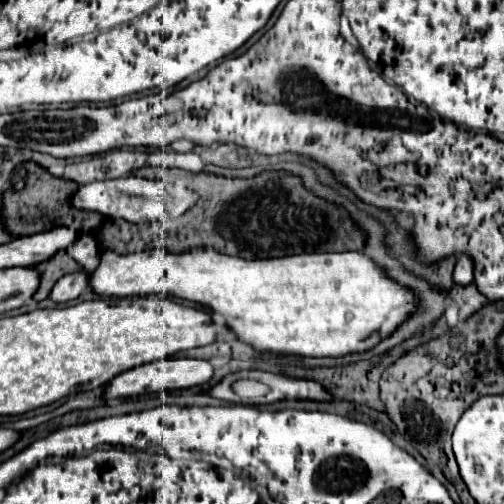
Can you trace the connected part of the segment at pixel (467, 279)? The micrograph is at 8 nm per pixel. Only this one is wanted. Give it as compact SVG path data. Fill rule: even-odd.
M458 257L452 279L456 285L462 285L462 287L474 281L474 269L472 269L472 261L468 257Z

